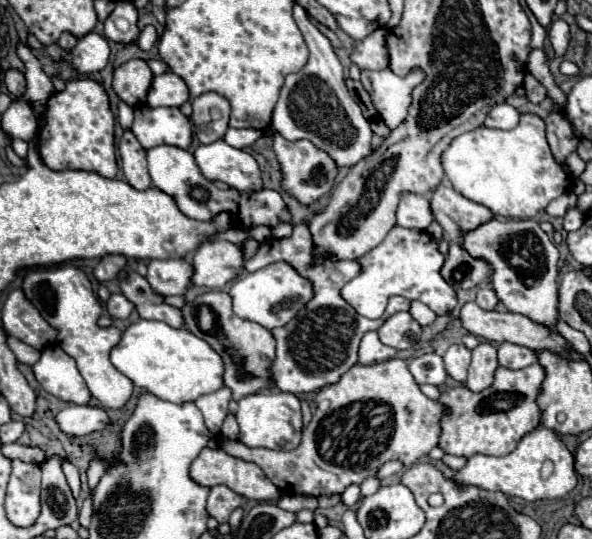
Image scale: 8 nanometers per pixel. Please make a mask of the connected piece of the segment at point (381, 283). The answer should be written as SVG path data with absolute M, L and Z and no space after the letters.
M394 226L374 250L356 260L360 264L360 274L356 276L356 282L348 282L342 288L342 298L366 318L380 318L386 310L388 296L394 294L408 300L420 300L442 316L454 310L458 304L456 290L440 274L444 260L446 256L438 250L438 242L428 232Z

